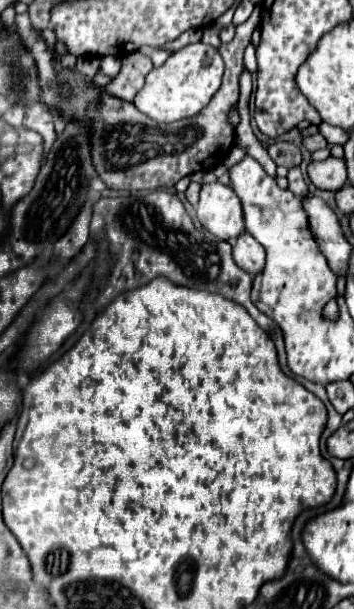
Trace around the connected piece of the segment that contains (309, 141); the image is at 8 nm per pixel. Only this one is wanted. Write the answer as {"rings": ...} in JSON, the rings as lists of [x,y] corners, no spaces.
{"rings":[[[316,133],[314,135],[305,136],[303,138],[303,145],[307,150],[314,152],[318,149],[325,148],[328,143],[321,137],[321,133]]]}

